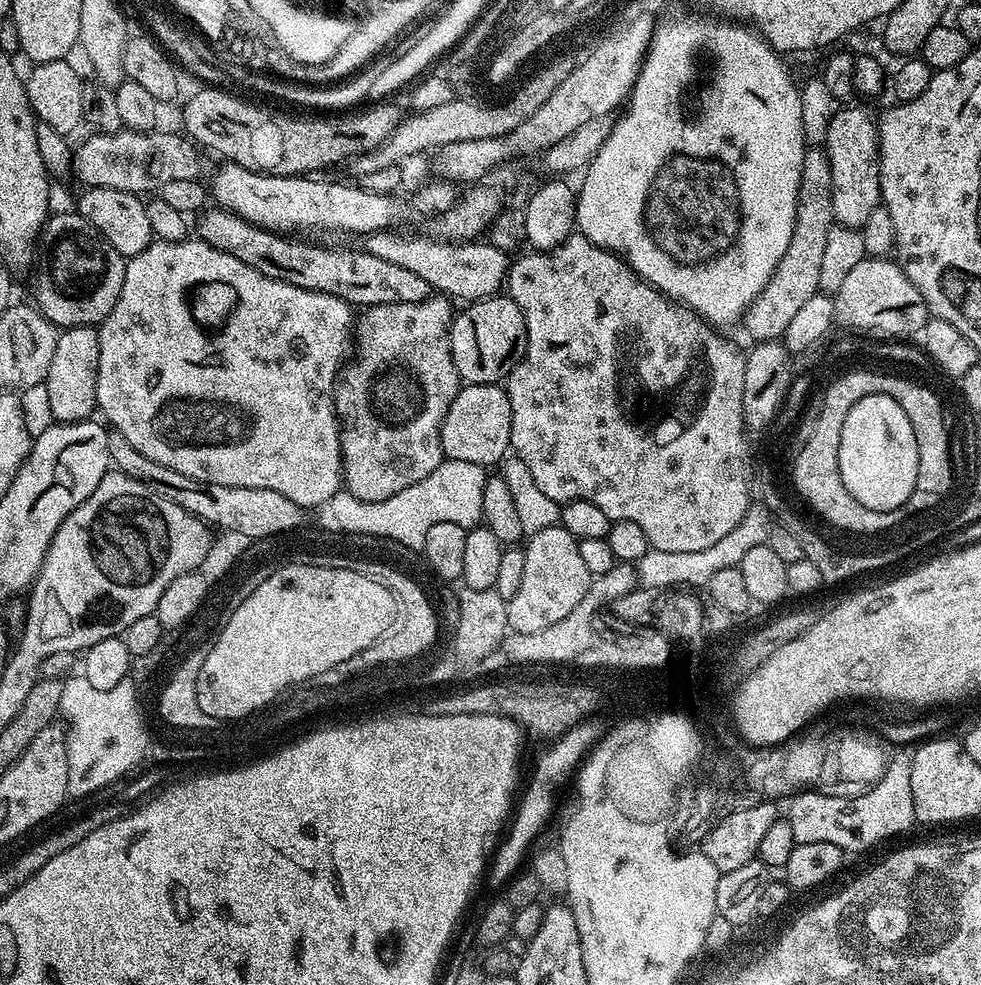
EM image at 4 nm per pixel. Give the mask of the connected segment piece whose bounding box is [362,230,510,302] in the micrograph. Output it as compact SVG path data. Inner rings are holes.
M392 230L371 233L363 241L363 251L378 254L378 258L386 258L386 262L395 262L397 266L406 266L406 270L414 270L418 278L426 281L441 296L447 296L456 302L459 300L464 300L460 302L471 302L497 295L505 287L510 256L509 253L495 248L493 244L441 242L431 235L430 237L408 236L403 240L394 233L395 231Z

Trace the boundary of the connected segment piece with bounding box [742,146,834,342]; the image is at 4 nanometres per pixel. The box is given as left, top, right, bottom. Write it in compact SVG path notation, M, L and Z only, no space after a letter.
M809 147L804 153L804 161L802 162L802 178L800 179L798 202L796 203L796 221L790 238L790 246L786 246L786 254L782 254L774 274L766 282L766 286L760 291L758 298L754 298L751 306L744 311L742 317L742 325L744 324L745 330L753 336L751 338L753 341L780 340L789 323L793 321L794 314L809 301L812 295L820 292L818 274L822 274L822 257L826 250L826 237L830 235L832 227L834 227L834 221L832 218L830 158L823 147Z

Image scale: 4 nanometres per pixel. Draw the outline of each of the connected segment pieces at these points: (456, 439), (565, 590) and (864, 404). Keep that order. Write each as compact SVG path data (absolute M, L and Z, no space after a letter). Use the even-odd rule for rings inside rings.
M494 384L463 385L440 427L440 445L445 457L487 468L505 459L504 452L509 451L511 440L512 411L507 391Z
M547 528L531 533L528 546L523 549L525 566L518 592L507 600L508 628L513 633L534 634L534 630L546 630L546 626L566 618L592 585L592 575L578 554L578 541L565 528Z
M870 394L854 402L854 406L850 406L850 414L846 414L846 422L842 422L838 466L846 490L854 498L858 498L862 506L880 511L890 511L902 506L918 488L920 478L920 442L914 438L914 426L910 426L906 410L902 410L902 406L898 406L898 402L894 402L894 398L886 394Z

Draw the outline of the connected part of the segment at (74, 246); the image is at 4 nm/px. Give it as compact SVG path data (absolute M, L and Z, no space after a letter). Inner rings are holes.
M75 210L49 215L38 241L34 261L36 272L35 307L57 329L91 328L103 324L114 310L126 278L126 258Z

